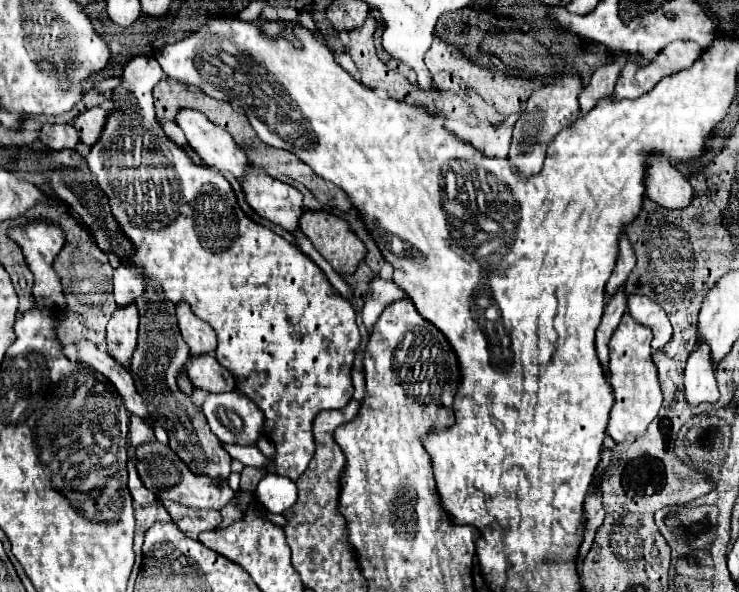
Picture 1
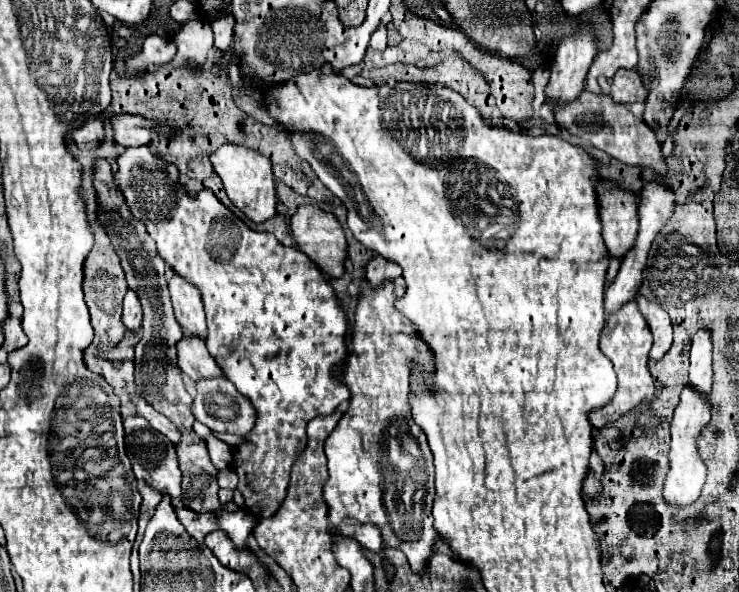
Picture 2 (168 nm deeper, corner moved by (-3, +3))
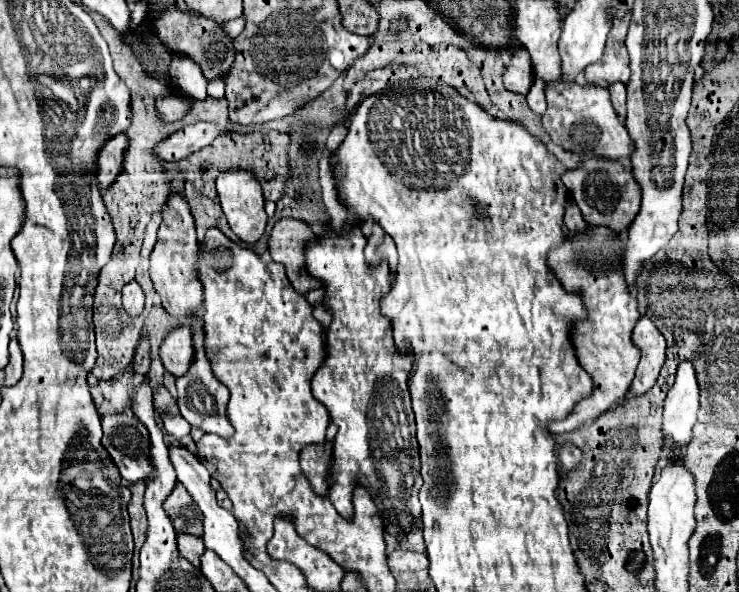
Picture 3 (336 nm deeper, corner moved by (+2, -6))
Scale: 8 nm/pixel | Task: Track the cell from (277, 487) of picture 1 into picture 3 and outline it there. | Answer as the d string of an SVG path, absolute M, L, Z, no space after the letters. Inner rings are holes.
M163 414L163 428L169 436L175 436L175 438L181 438L181 436L187 436L189 434L189 424L187 420L183 420L181 416L171 416L171 414Z

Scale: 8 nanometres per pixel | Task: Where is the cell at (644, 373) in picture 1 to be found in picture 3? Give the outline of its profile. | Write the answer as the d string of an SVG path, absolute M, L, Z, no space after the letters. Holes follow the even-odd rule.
M571 240L549 252L549 268L557 272L557 278L561 280L567 292L581 292L587 310L587 318L577 320L577 324L571 326L571 340L579 364L589 372L593 380L593 396L581 400L581 404L577 404L577 408L573 408L573 412L565 420L551 422L549 432L553 436L573 432L577 426L581 426L587 420L597 420L603 412L611 408L611 404L619 402L627 394L633 382L635 368L641 356L639 348L631 340L633 326L641 318L641 314L637 310L637 298L627 290L625 276L619 270L605 274L591 274L581 262L579 266L575 262L577 262L577 248L573 248Z

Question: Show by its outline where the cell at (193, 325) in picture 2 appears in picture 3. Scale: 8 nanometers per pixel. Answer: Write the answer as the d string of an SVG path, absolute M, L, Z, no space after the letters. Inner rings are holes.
M171 192L167 196L167 202L161 210L163 222L157 232L155 248L149 256L149 276L153 280L153 286L157 294L161 296L163 308L173 316L187 316L187 314L199 314L203 304L203 288L201 280L197 276L197 236L193 226L193 216L189 212L189 204L185 200L183 192Z

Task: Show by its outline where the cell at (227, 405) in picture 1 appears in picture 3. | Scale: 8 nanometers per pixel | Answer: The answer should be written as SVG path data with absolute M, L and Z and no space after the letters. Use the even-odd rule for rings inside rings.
M191 316L191 330L193 330L193 348L195 348L195 358L189 368L189 372L181 378L177 378L177 406L181 416L191 424L199 426L205 432L219 434L223 438L233 434L233 426L227 420L227 402L229 402L229 390L213 376L209 356L205 354L205 330L203 330L203 318L201 316Z

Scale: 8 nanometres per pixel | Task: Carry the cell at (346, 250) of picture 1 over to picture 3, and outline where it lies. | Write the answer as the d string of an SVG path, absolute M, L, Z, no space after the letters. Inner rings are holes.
M283 218L275 222L271 236L269 236L271 258L285 266L291 286L301 294L321 288L321 282L311 278L305 270L303 250L305 250L305 244L313 238L315 236L305 222L291 220L291 218Z

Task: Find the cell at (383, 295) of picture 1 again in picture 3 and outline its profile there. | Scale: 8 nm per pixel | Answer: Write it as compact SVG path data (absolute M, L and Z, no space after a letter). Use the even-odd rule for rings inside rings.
M374 224L373 228L371 228L371 234L369 234L369 240L367 240L367 248L365 248L365 256L367 256L367 260L373 266L379 264L381 258L387 258L389 268L393 272L397 268L397 250L395 250L395 244L377 224Z

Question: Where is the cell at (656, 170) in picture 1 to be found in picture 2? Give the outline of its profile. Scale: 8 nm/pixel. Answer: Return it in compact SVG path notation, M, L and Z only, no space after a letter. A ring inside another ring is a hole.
M582 91L582 95L576 101L568 103L566 107L558 107L554 111L554 115L556 115L558 125L566 127L572 135L586 139L596 149L606 151L608 155L616 157L618 161L622 161L626 165L634 165L634 167L652 169L656 177L668 175L668 165L662 155L662 145L656 139L656 133L652 131L652 127L648 123L644 123L642 119L636 119L624 105L614 103L610 99L610 95L606 95L606 93L594 95L594 93Z

